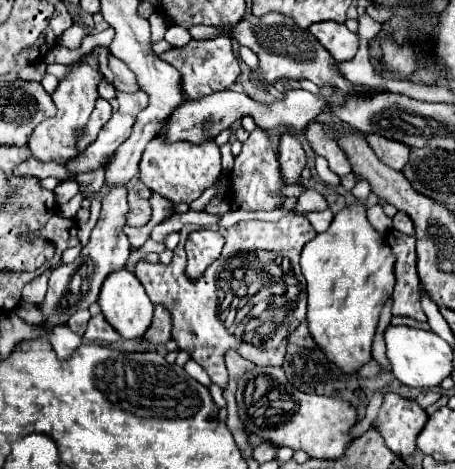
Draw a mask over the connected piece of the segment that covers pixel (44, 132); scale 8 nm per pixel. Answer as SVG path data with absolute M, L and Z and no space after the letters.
M84 57L80 61L76 61L70 71L66 73L66 77L58 83L56 91L52 93L52 99L56 103L56 117L42 121L34 133L28 139L28 147L32 151L34 157L42 159L42 161L56 161L56 163L68 163L72 159L78 157L78 149L76 149L76 131L82 129L82 125L88 121L96 99L98 99L98 85L100 85L100 71L88 63L84 63Z

